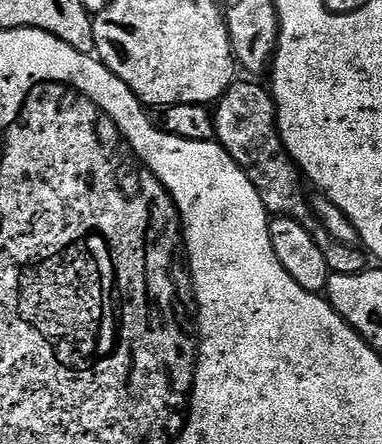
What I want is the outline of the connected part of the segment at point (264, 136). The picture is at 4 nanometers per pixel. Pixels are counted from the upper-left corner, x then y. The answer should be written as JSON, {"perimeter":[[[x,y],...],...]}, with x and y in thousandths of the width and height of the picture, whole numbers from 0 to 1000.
{"perimeter":[[[673,182],[652,185],[662,187],[613,185],[565,234],[565,320],[576,322],[589,342],[641,383],[641,396],[657,408],[657,417],[668,417],[702,475],[777,495],[783,507],[793,507],[793,516],[804,516],[804,525],[814,525],[825,552],[835,552],[846,579],[856,586],[869,617],[895,619],[958,608],[958,568],[942,554],[921,556],[919,550],[880,538],[830,495],[827,480],[809,468],[788,378],[770,367],[754,340],[746,338],[746,320],[736,313],[736,295],[725,286],[725,236],[715,227],[707,198],[681,196],[673,189],[681,185]]]}

